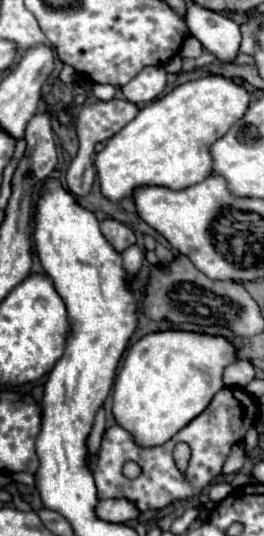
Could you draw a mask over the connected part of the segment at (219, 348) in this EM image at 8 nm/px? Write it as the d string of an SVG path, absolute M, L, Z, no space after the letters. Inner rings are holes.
M160 331L142 337L132 345L124 357L122 369L114 383L112 395L112 419L116 425L126 429L134 443L140 447L156 447L172 439L182 427L196 419L222 389L222 371L226 365L236 361L234 347L224 337L186 333L186 331Z

